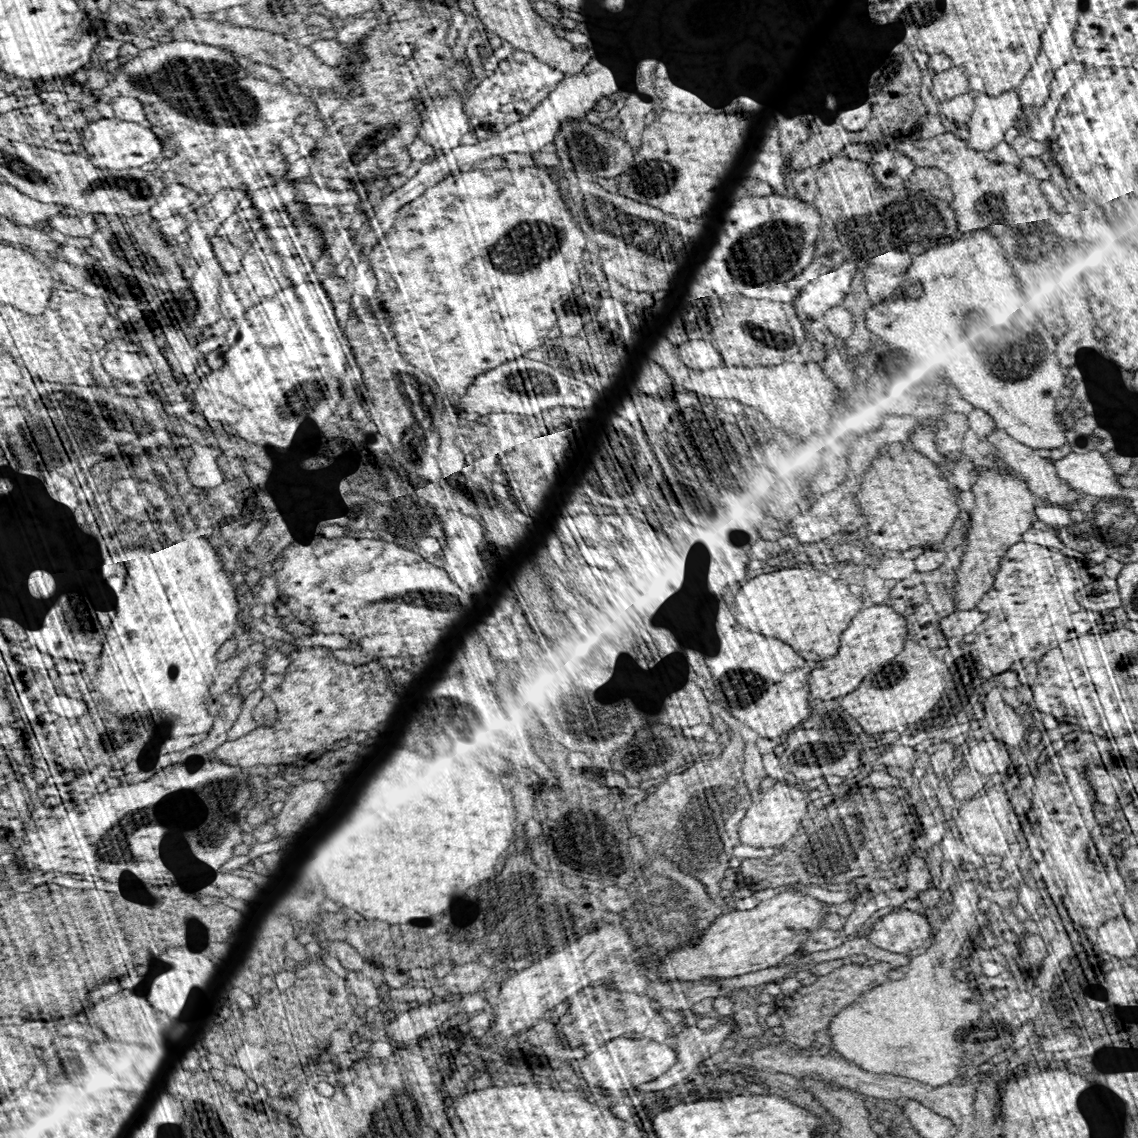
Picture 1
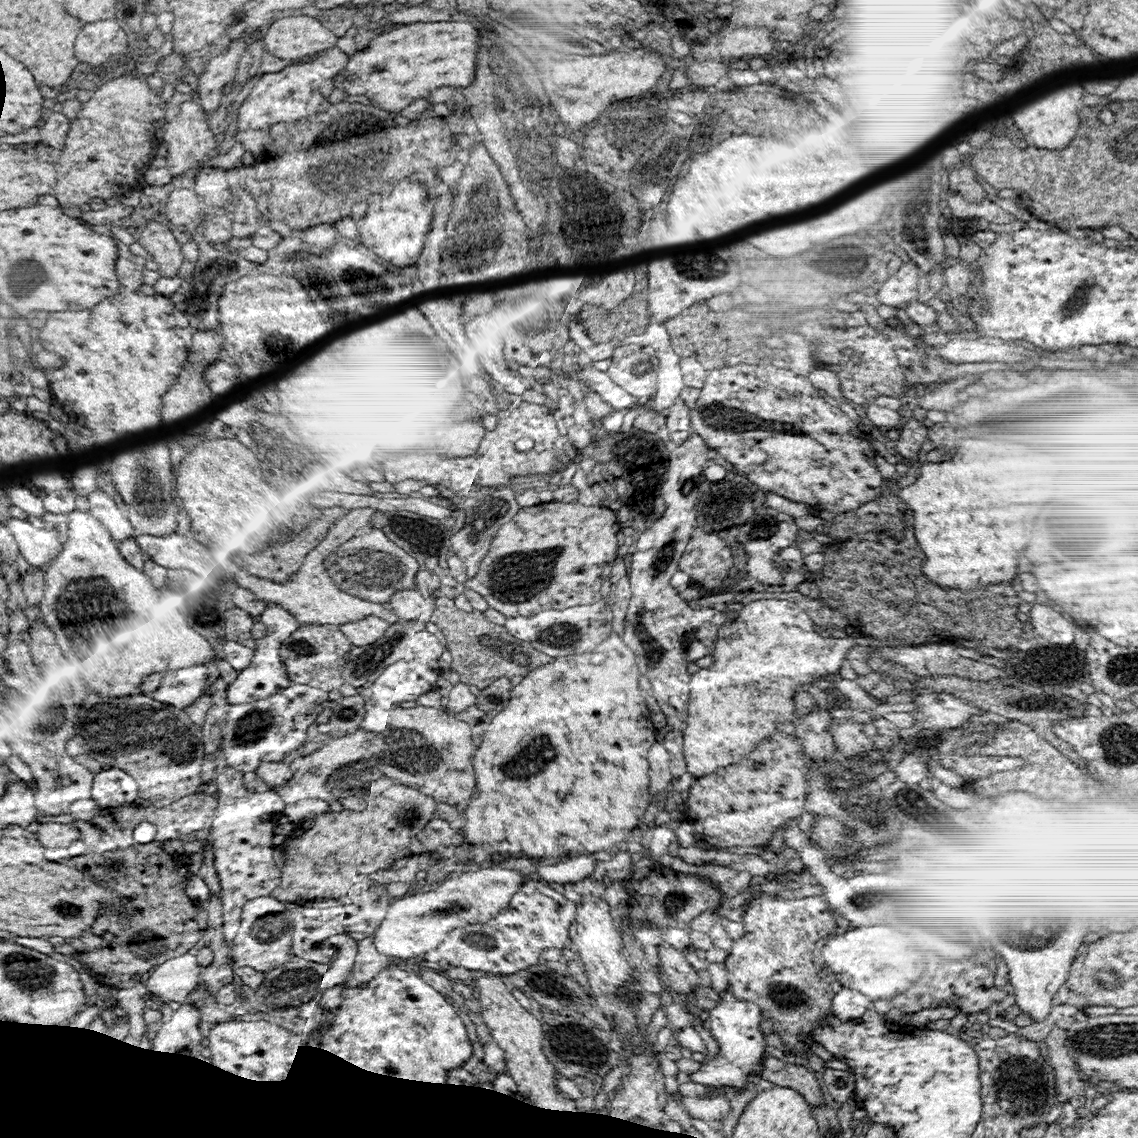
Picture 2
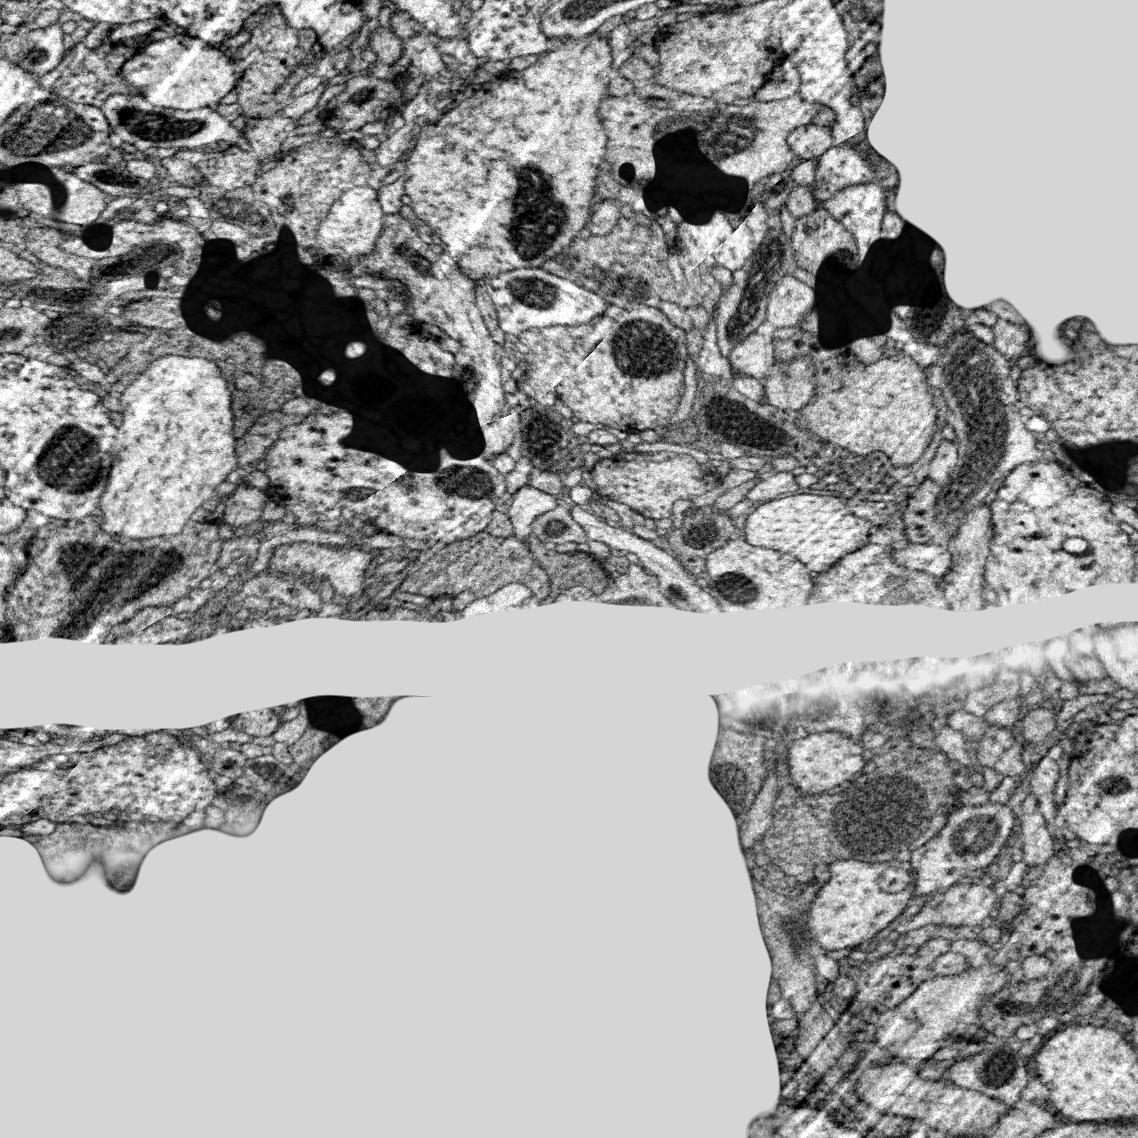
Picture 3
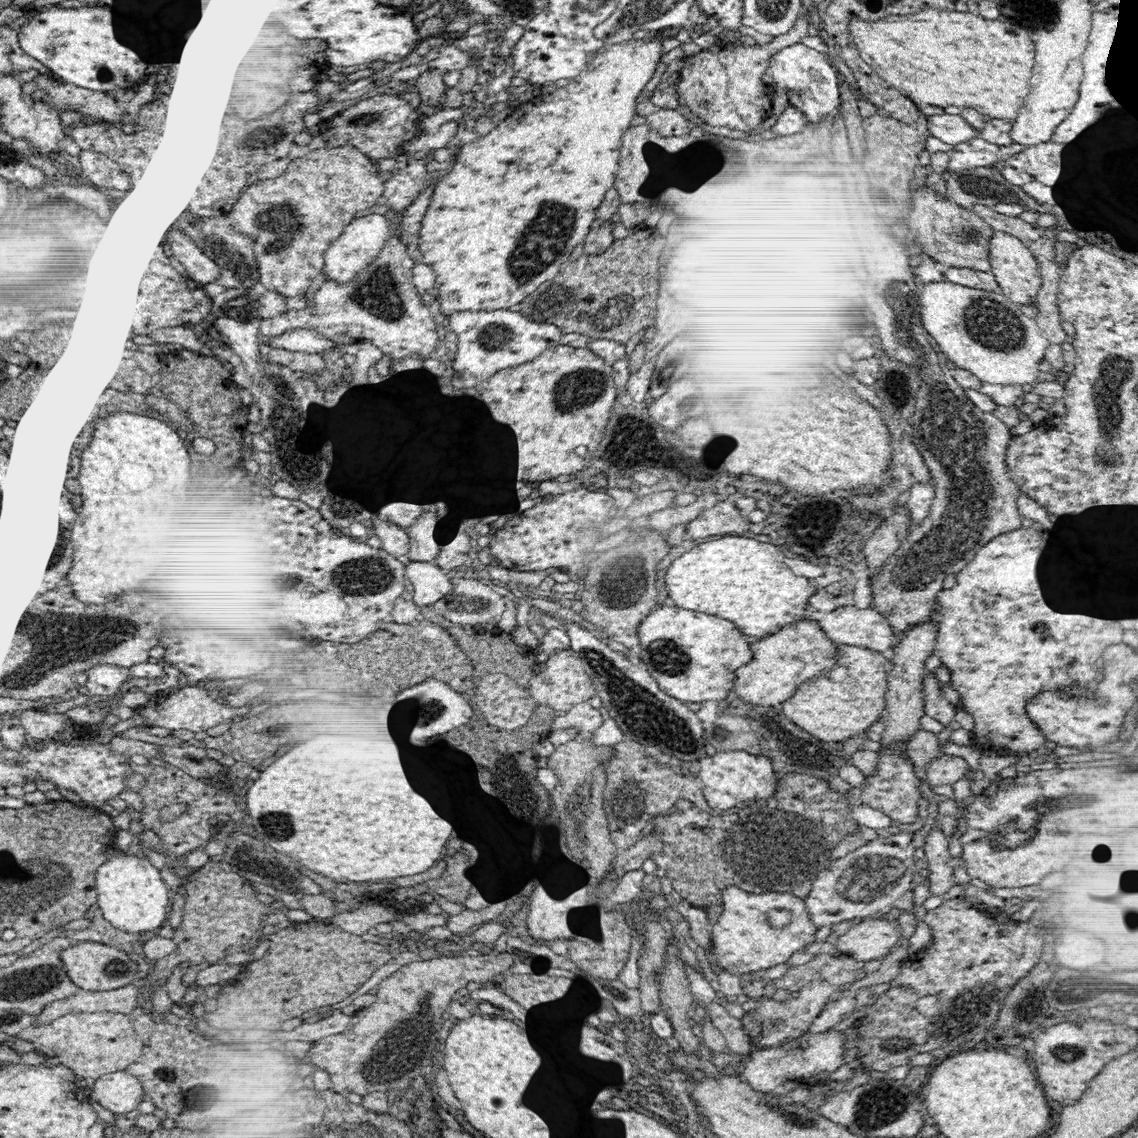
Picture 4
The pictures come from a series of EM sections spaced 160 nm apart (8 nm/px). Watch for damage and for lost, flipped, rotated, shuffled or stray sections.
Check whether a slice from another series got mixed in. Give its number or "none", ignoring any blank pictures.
none

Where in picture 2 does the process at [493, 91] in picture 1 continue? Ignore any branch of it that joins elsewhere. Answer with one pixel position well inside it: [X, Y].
[538, 915]

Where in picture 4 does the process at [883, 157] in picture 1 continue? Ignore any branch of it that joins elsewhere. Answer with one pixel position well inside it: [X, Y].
[979, 153]

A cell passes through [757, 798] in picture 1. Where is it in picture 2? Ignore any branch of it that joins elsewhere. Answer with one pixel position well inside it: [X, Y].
[397, 229]

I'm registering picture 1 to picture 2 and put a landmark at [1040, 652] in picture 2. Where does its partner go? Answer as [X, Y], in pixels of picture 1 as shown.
[53, 453]

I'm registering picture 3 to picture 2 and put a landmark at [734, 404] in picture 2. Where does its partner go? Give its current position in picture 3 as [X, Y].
[454, 500]

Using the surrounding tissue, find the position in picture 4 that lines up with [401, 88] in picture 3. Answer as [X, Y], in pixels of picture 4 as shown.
[429, 110]

